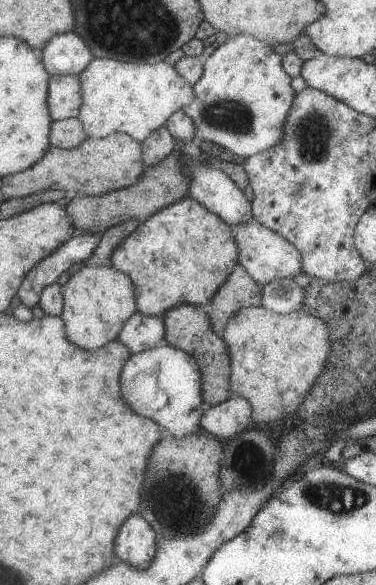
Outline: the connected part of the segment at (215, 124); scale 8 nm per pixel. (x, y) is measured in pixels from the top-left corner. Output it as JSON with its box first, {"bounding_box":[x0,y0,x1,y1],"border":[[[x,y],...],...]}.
{"bounding_box":[181,33,295,160],"border":[[[239,33],[231,38],[228,38],[224,44],[221,44],[209,57],[204,58],[202,64],[203,70],[199,80],[192,84],[193,96],[191,102],[186,104],[181,110],[193,121],[195,134],[199,134],[202,140],[207,140],[207,142],[213,142],[221,148],[226,148],[229,152],[237,156],[242,156],[244,160],[258,153],[259,151],[265,150],[270,146],[276,145],[278,140],[282,137],[282,126],[285,120],[285,114],[288,113],[289,107],[291,106],[293,97],[295,93],[289,87],[289,82],[291,78],[285,74],[285,71],[282,69],[282,62],[280,55],[273,51],[273,49],[266,43],[260,40],[257,40],[255,37],[252,37],[249,33]]]}

